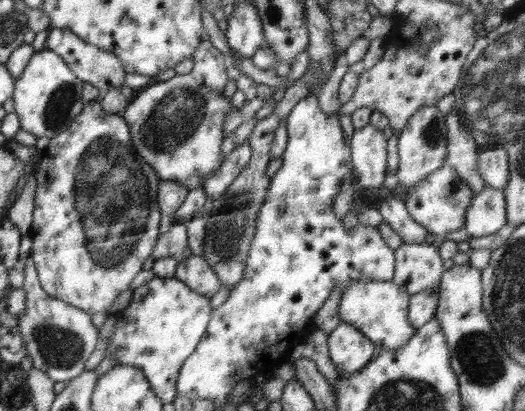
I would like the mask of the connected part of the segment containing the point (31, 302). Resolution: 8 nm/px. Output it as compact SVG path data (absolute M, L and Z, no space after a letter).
M31 260L25 262L22 289L26 292L26 310L18 320L19 333L25 343L24 350L33 361L32 366L45 372L55 383L77 378L84 372L85 362L97 345L98 329L92 316L47 293L38 280L37 266Z

